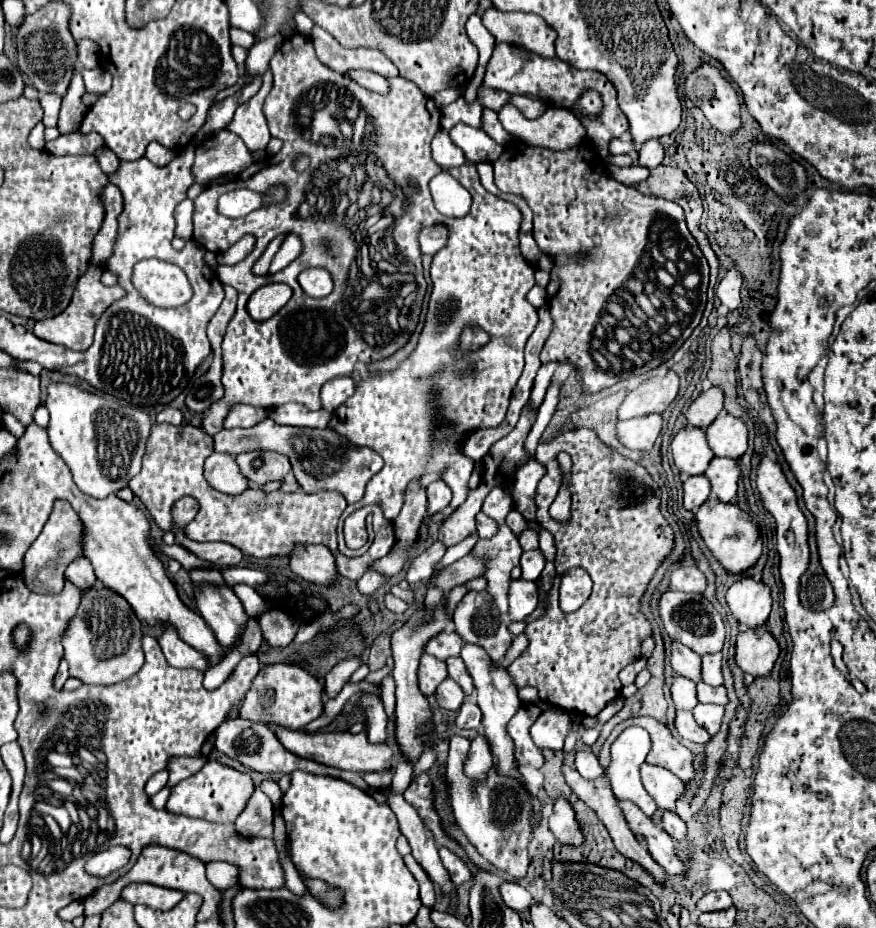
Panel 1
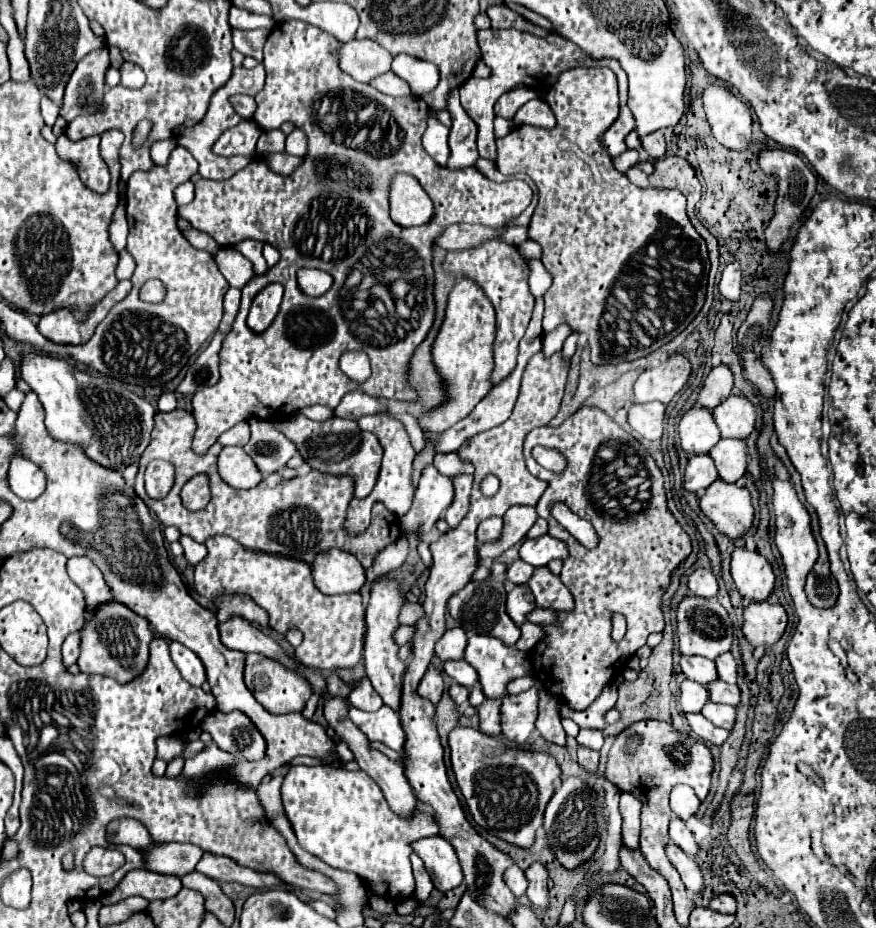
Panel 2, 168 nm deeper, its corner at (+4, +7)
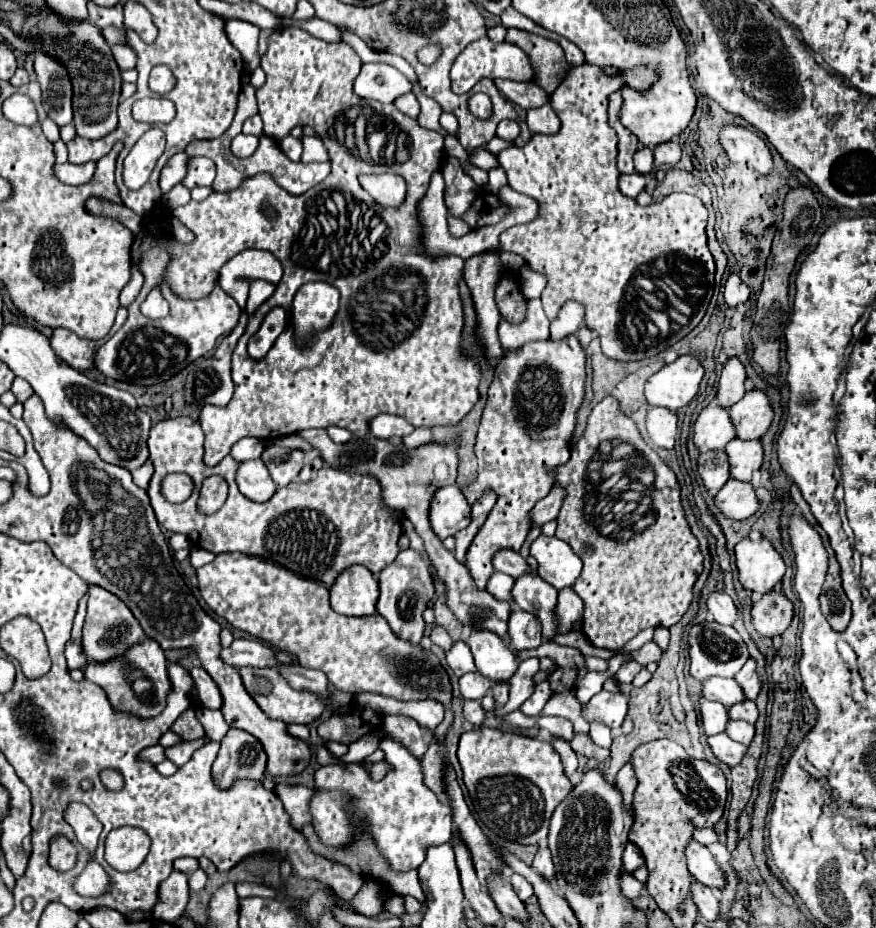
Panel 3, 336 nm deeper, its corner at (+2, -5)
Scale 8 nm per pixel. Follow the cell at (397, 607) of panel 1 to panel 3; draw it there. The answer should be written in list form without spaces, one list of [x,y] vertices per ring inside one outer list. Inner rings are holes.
[[[434,626],[434,628],[432,628],[432,632],[430,632],[430,640],[432,640],[432,644],[442,646],[444,650],[448,650],[448,648],[454,644],[454,642],[450,640],[448,632],[446,632],[444,628],[440,628],[440,626]]]

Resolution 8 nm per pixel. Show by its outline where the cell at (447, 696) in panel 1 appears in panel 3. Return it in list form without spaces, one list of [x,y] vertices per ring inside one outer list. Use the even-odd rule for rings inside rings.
[[[466,700],[466,702],[464,702],[464,718],[466,718],[468,722],[472,722],[472,724],[478,726],[478,724],[484,720],[484,710],[482,710],[480,702],[476,702],[476,700]]]

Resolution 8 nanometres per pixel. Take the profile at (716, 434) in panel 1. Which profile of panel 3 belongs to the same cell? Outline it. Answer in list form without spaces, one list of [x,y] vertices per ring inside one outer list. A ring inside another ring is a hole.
[[[750,390],[730,408],[730,420],[740,440],[760,440],[774,418],[770,400],[760,390]]]

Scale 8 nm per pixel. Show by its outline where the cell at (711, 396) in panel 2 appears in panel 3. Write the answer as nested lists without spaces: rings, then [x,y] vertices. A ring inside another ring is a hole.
[[[730,358],[724,364],[722,376],[720,376],[720,382],[718,382],[718,394],[716,394],[718,406],[732,408],[746,394],[744,382],[746,382],[744,366],[740,364],[738,358]]]

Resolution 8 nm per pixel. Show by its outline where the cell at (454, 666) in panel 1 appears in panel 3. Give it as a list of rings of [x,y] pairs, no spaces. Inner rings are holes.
[[[478,672],[460,676],[458,684],[460,684],[460,692],[466,700],[482,700],[482,696],[490,690],[490,682],[486,682],[486,678],[482,678],[482,674],[478,674]]]

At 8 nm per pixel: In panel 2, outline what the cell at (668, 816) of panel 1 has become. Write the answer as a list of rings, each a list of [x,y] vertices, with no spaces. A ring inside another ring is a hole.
[[[672,818],[670,822],[670,840],[680,846],[688,856],[696,856],[698,854],[698,844],[692,836],[692,832],[686,828],[686,824],[680,818]]]

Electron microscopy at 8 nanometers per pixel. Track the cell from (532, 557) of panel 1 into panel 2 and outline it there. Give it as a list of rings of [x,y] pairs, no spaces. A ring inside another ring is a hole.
[[[544,534],[540,538],[528,538],[520,548],[520,558],[532,566],[546,566],[554,558],[566,560],[568,546],[562,540]]]

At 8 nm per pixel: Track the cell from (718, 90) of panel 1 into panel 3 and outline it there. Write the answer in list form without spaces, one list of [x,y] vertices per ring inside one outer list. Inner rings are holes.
[[[724,124],[720,128],[720,144],[732,162],[750,164],[760,174],[772,170],[772,154],[756,132],[738,124]]]

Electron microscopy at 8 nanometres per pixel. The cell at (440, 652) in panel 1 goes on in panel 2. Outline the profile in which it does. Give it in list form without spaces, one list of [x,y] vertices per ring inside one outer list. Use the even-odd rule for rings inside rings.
[[[462,628],[446,630],[446,634],[436,642],[436,654],[440,660],[462,660],[466,648],[466,634]]]

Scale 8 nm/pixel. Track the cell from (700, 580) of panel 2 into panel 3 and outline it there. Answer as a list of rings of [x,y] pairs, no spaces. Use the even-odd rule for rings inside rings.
[[[712,592],[706,600],[706,608],[710,612],[710,616],[720,622],[720,624],[726,624],[726,626],[732,626],[736,622],[736,606],[732,602],[730,596],[726,596],[724,592]]]

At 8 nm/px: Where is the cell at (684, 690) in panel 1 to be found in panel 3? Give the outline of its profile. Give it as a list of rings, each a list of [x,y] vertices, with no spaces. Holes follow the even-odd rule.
[[[700,698],[700,716],[702,716],[702,728],[708,736],[724,732],[726,722],[728,722],[728,714],[722,704]]]

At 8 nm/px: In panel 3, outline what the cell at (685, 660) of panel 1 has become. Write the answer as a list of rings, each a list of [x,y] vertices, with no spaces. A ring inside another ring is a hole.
[[[706,678],[702,680],[702,696],[706,700],[722,702],[724,706],[732,706],[734,702],[742,702],[744,694],[738,690],[734,678]]]

